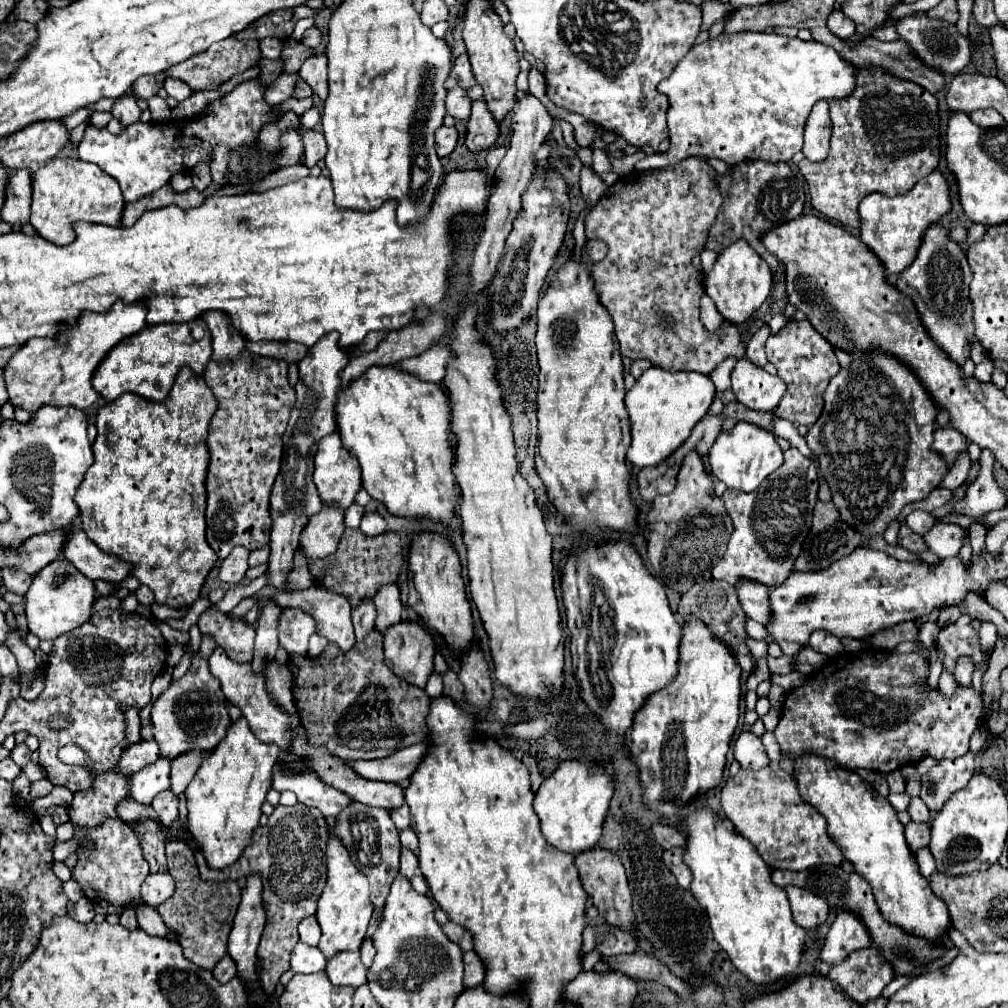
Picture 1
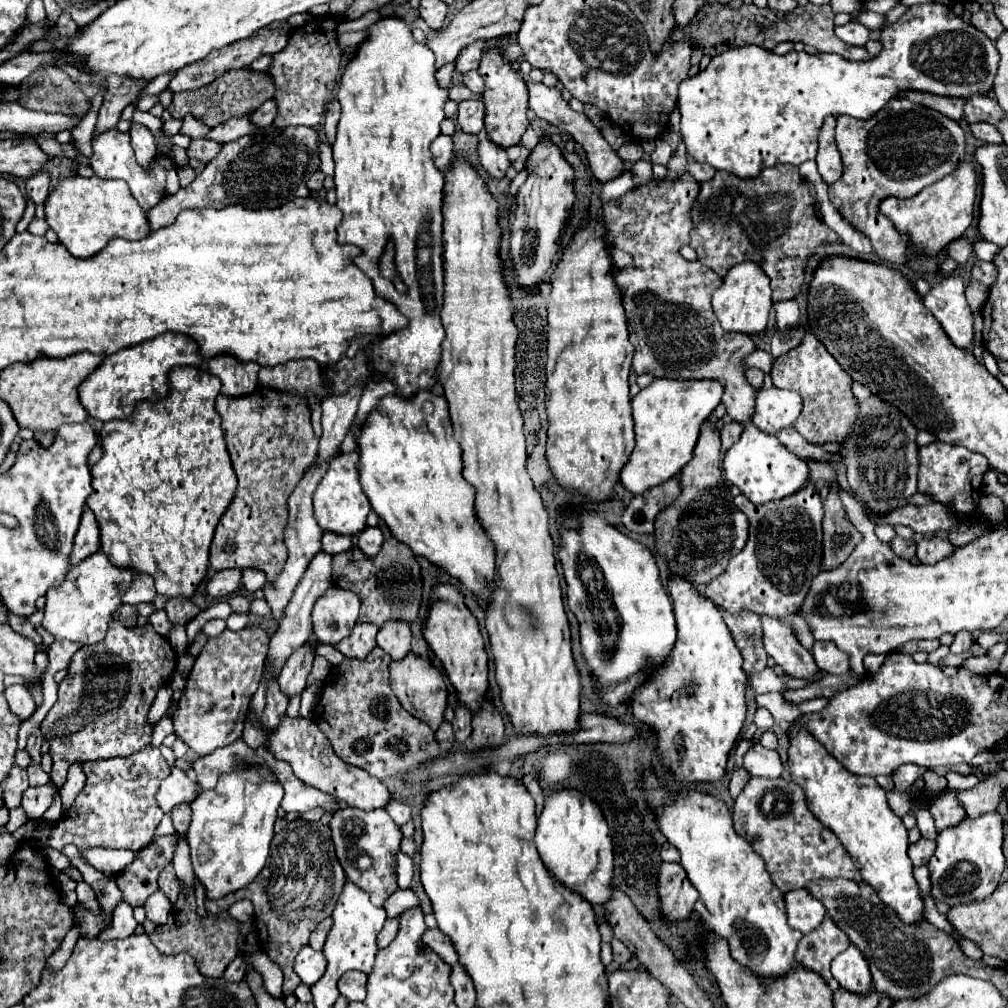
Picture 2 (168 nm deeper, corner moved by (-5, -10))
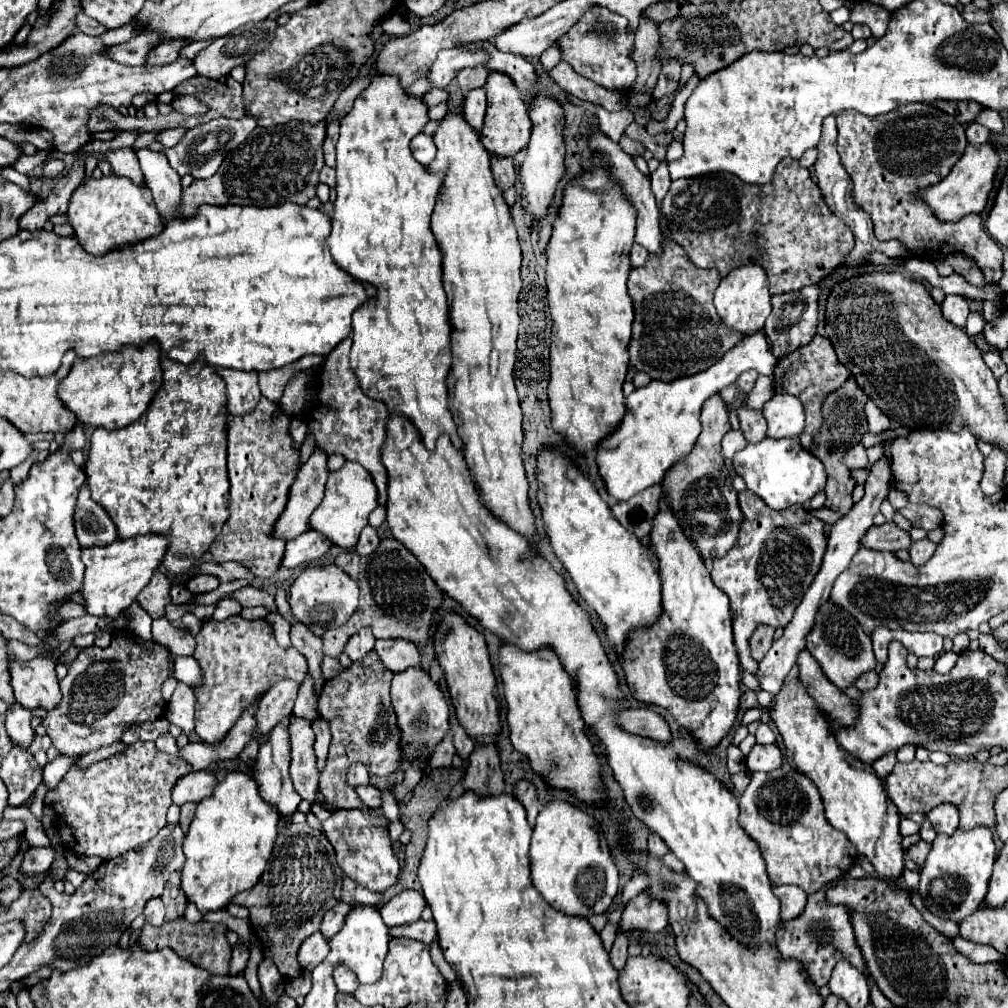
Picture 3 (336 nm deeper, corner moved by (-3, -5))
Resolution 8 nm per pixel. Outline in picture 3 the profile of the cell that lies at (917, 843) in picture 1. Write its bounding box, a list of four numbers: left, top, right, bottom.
[908,842,930,868]

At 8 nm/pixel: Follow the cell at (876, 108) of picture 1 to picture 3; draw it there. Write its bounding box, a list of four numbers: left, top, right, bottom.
[836,102,1004,286]

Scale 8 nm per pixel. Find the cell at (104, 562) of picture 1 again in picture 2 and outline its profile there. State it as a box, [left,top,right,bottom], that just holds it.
[120,571,156,605]

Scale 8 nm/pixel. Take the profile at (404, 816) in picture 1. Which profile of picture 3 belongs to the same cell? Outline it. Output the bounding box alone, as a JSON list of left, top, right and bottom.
[354,786,382,808]

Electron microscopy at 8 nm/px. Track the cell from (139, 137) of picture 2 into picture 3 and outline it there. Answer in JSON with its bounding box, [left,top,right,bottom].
[136,148,186,222]

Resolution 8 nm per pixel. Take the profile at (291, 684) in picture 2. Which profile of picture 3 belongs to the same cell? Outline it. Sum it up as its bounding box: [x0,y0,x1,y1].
[252,682,298,742]

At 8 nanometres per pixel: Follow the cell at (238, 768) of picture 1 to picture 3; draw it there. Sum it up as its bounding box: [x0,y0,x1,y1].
[180,772,278,914]

